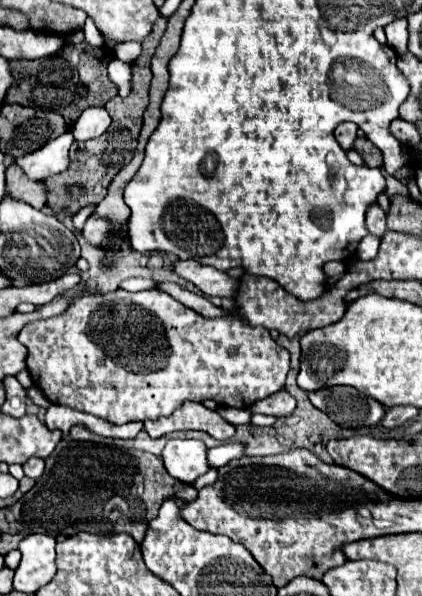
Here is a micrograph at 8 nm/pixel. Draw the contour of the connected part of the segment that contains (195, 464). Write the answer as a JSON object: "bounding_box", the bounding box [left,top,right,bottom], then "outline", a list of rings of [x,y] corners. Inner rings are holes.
{"bounding_box":[162,440,208,484],"outline":[[[168,440],[162,452],[168,474],[184,484],[194,482],[208,472],[206,446],[200,440]]]}

